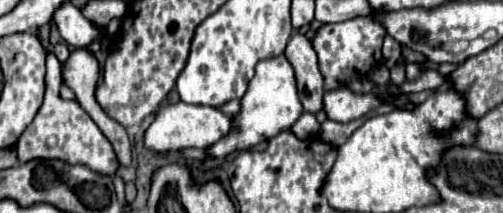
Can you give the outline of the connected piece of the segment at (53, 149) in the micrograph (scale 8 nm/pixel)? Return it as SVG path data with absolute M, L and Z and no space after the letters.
M47 55L47 77L45 77L45 101L39 107L33 123L23 131L23 135L17 141L17 157L21 163L33 161L33 159L61 159L71 165L87 165L89 169L95 169L103 175L113 175L119 167L117 157L113 153L111 143L101 133L101 129L95 125L95 121L87 115L87 111L77 101L65 101L59 95L59 89L63 85L61 81L61 63L55 55Z

